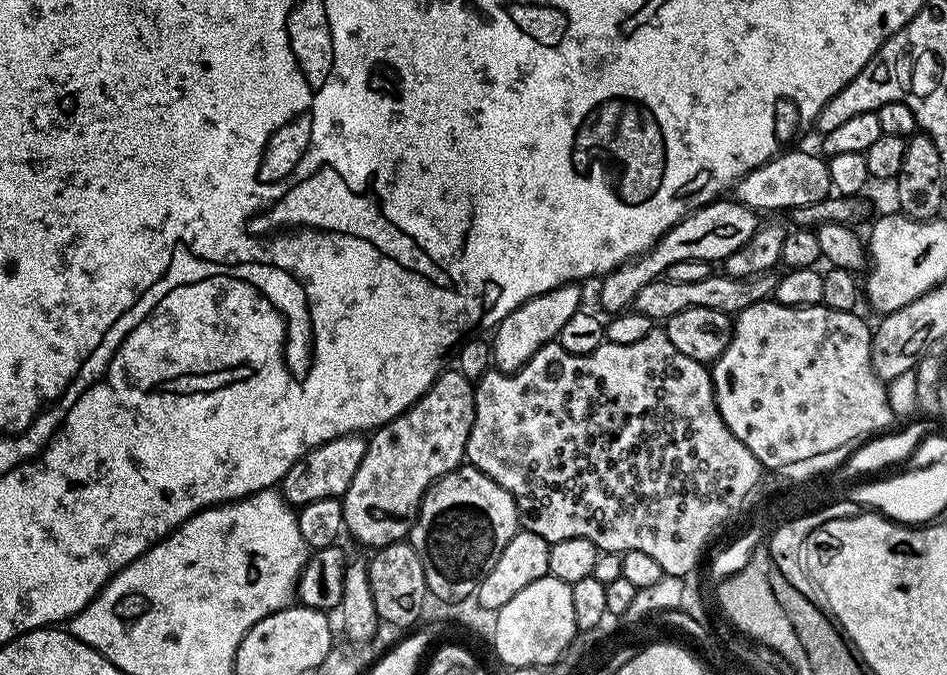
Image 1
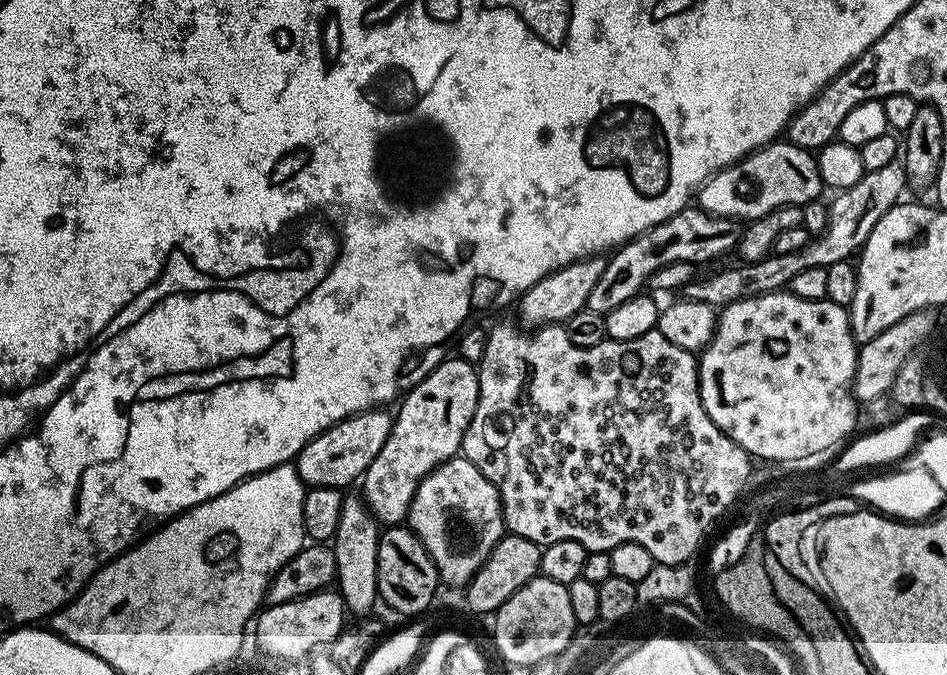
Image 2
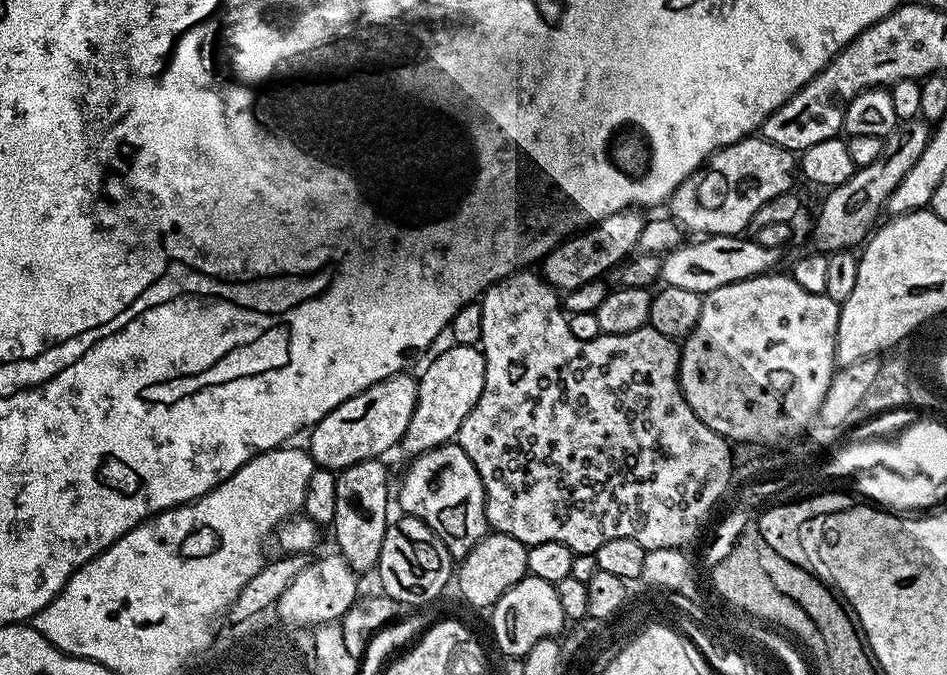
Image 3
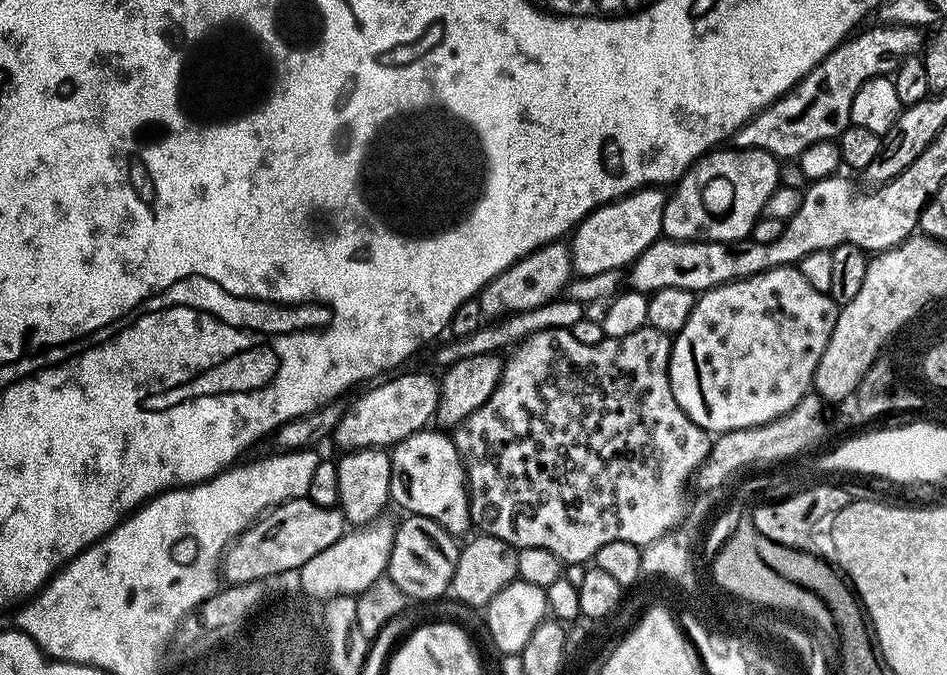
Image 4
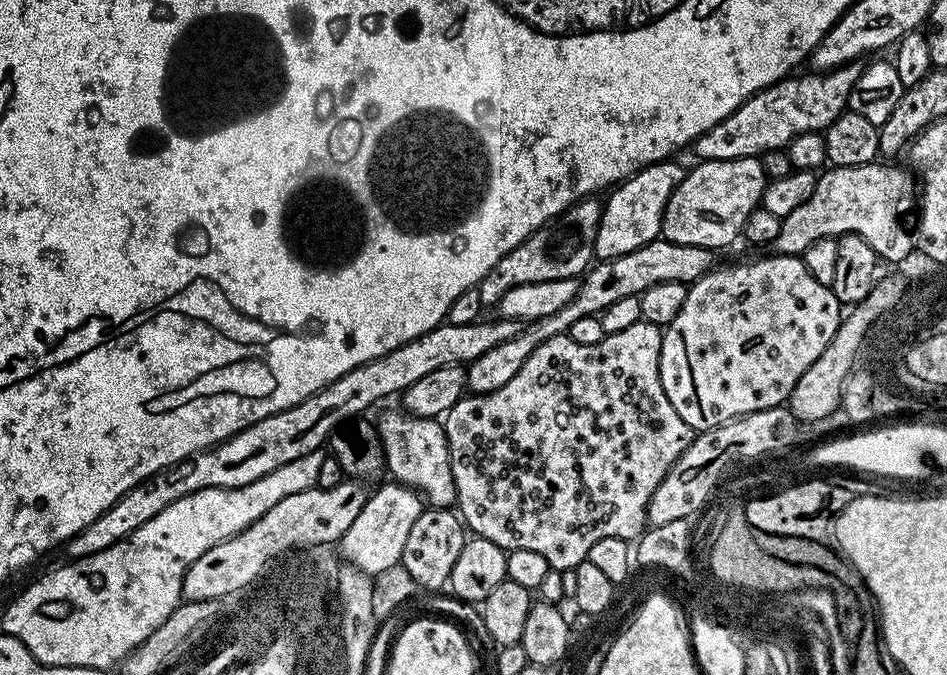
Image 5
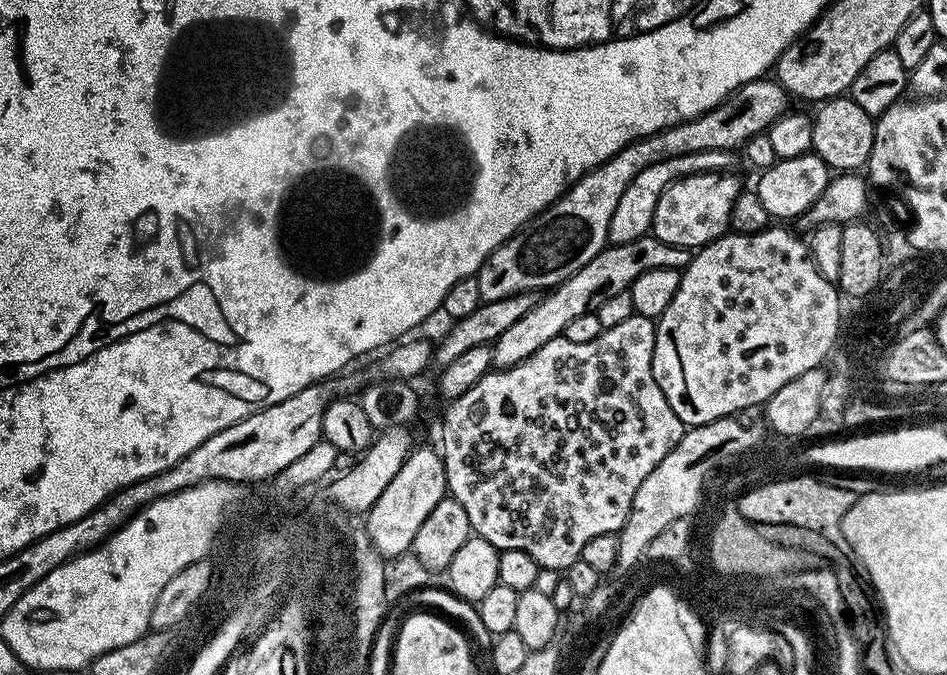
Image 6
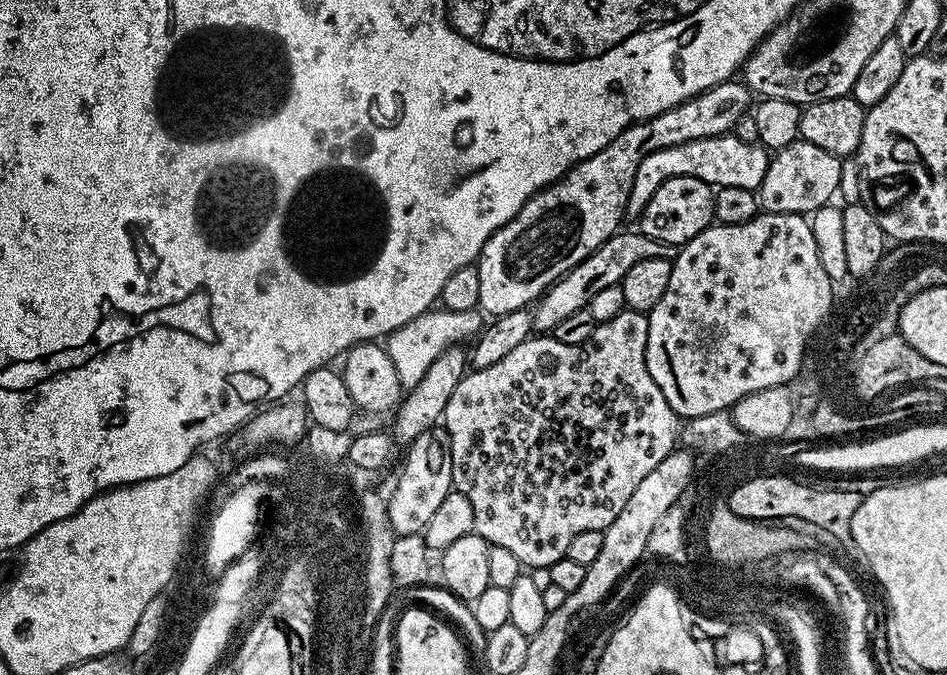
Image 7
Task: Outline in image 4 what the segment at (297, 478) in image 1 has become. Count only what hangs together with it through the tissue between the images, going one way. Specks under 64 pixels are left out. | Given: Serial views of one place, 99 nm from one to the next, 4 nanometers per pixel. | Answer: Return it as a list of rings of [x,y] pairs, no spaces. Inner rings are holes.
[[[403,372],[396,374],[401,376],[393,375],[365,387],[365,392],[352,405],[349,403],[345,407],[331,434],[331,439],[336,440],[340,450],[388,450],[398,442],[410,438],[410,434],[425,431],[433,423],[440,397],[439,379],[435,375],[432,377],[428,372]],[[392,378],[393,380],[388,380]]]

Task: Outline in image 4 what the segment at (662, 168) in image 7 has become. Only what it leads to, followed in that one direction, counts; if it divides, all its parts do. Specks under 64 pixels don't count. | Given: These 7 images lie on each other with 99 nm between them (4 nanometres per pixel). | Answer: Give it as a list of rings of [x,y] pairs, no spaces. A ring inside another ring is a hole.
[[[649,186],[589,212],[570,236],[573,273],[589,276],[602,274],[606,270],[627,269],[655,240],[661,239],[665,199],[663,187]]]

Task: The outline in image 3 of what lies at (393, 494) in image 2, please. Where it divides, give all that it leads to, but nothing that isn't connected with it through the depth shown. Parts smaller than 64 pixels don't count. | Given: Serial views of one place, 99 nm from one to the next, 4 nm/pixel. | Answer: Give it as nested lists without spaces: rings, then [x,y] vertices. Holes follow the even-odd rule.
[[[452,344],[441,356],[434,357],[424,377],[419,377],[418,402],[410,418],[410,426],[406,426],[406,434],[399,442],[399,451],[404,451],[408,458],[415,458],[423,452],[455,441],[459,437],[462,422],[466,422],[478,398],[482,398],[485,382],[486,362],[479,347]]]

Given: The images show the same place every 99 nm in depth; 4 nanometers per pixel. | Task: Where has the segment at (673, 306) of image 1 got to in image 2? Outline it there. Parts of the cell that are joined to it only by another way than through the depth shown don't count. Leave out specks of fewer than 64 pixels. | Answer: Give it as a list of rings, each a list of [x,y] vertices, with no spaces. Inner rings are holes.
[[[895,162],[882,166],[882,170],[865,172],[861,180],[854,182],[854,186],[833,195],[836,197],[827,205],[828,225],[820,236],[809,239],[802,250],[794,250],[794,254],[773,254],[749,264],[736,262],[733,268],[726,268],[706,280],[693,279],[692,283],[682,289],[683,299],[706,302],[710,307],[719,310],[742,298],[783,292],[802,270],[829,268],[834,266],[834,262],[852,260],[864,247],[866,238],[870,238],[870,230],[878,226],[878,218],[882,218],[886,210],[901,203],[903,196],[900,195],[903,192],[906,192],[903,163]]]

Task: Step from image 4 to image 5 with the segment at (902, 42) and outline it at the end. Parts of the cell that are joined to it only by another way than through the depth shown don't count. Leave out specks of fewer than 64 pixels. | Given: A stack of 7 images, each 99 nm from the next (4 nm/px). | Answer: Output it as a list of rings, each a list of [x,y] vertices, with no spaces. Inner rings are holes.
[[[859,63],[841,64],[830,72],[800,76],[797,80],[785,78],[756,92],[744,100],[734,114],[722,118],[706,134],[699,136],[694,145],[695,159],[733,160],[743,156],[762,157],[765,152],[787,149],[798,134],[823,132],[840,117],[848,106],[848,95],[862,71]]]

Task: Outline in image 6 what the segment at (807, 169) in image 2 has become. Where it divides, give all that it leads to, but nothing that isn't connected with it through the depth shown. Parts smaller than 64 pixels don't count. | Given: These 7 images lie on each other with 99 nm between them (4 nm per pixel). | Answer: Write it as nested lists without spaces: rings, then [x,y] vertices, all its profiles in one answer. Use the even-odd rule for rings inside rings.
[[[731,171],[699,172],[668,185],[662,198],[658,198],[650,229],[651,235],[670,246],[682,246],[689,250],[699,250],[705,244],[725,235],[732,222],[734,202],[742,191],[739,178],[732,175],[736,174]]]

